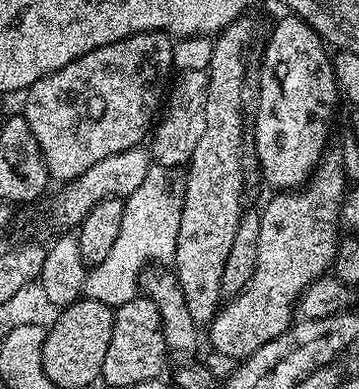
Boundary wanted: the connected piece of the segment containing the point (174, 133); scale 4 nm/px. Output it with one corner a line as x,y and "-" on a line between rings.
201,67
190,68
178,74
175,75
176,80
174,78
171,81
148,144
151,159
162,168
185,165
206,128
205,104
209,87
207,71

